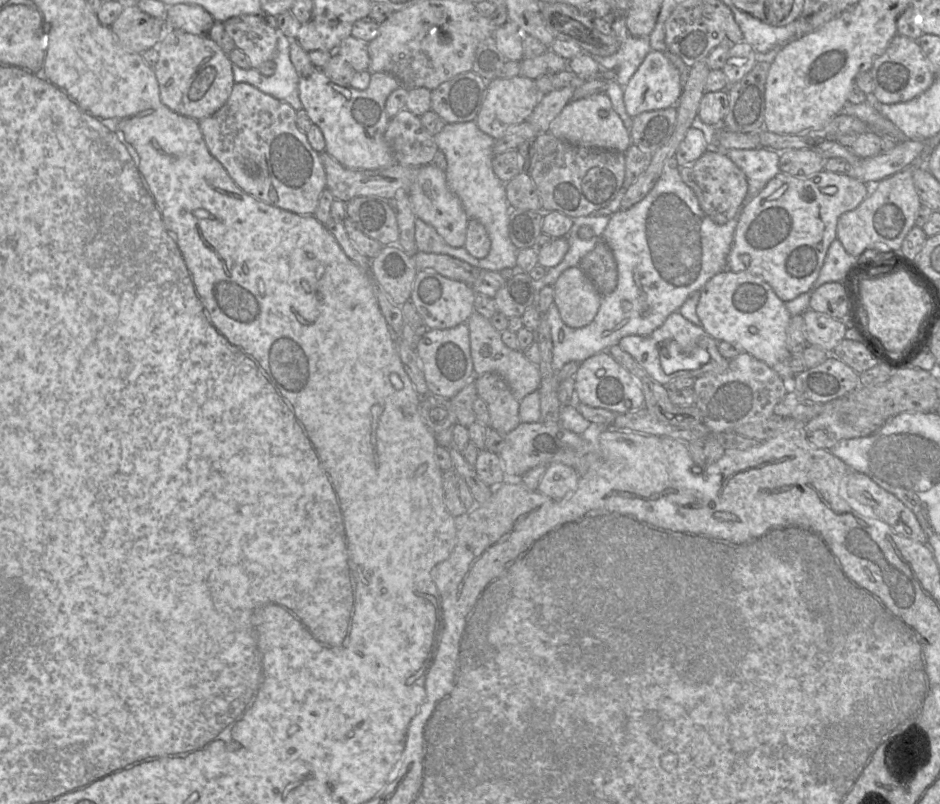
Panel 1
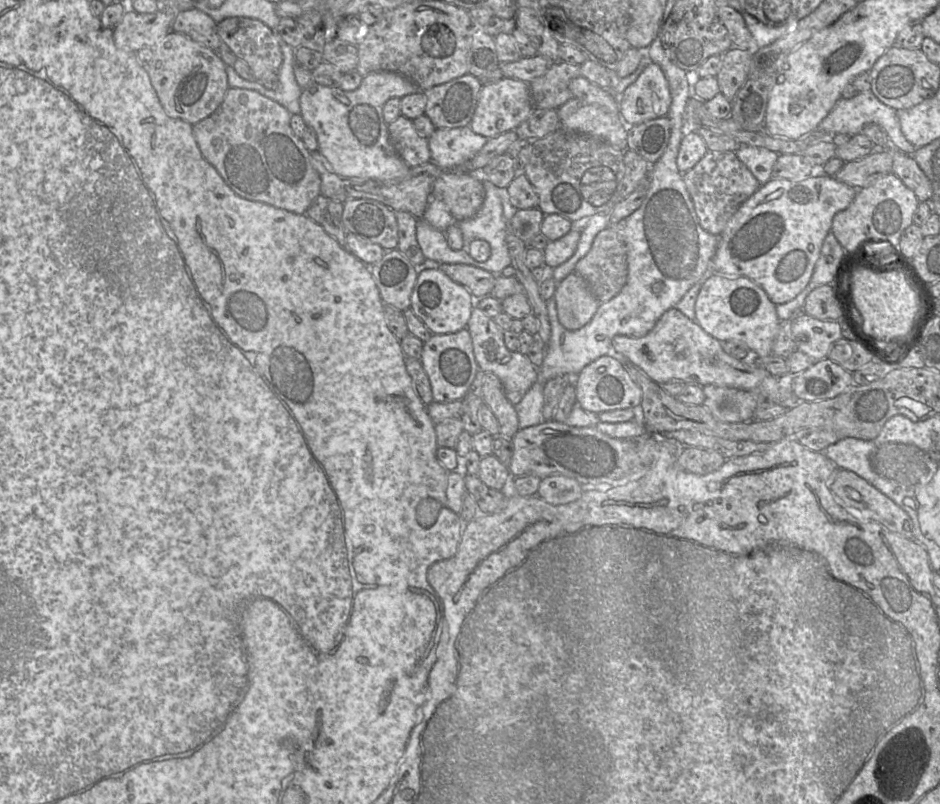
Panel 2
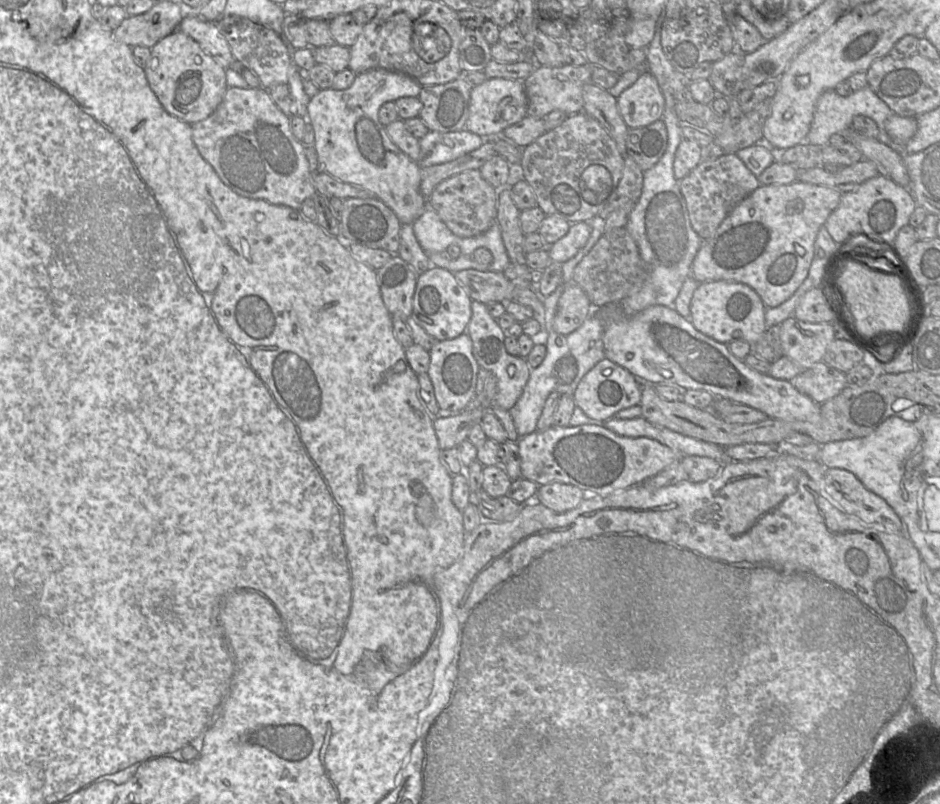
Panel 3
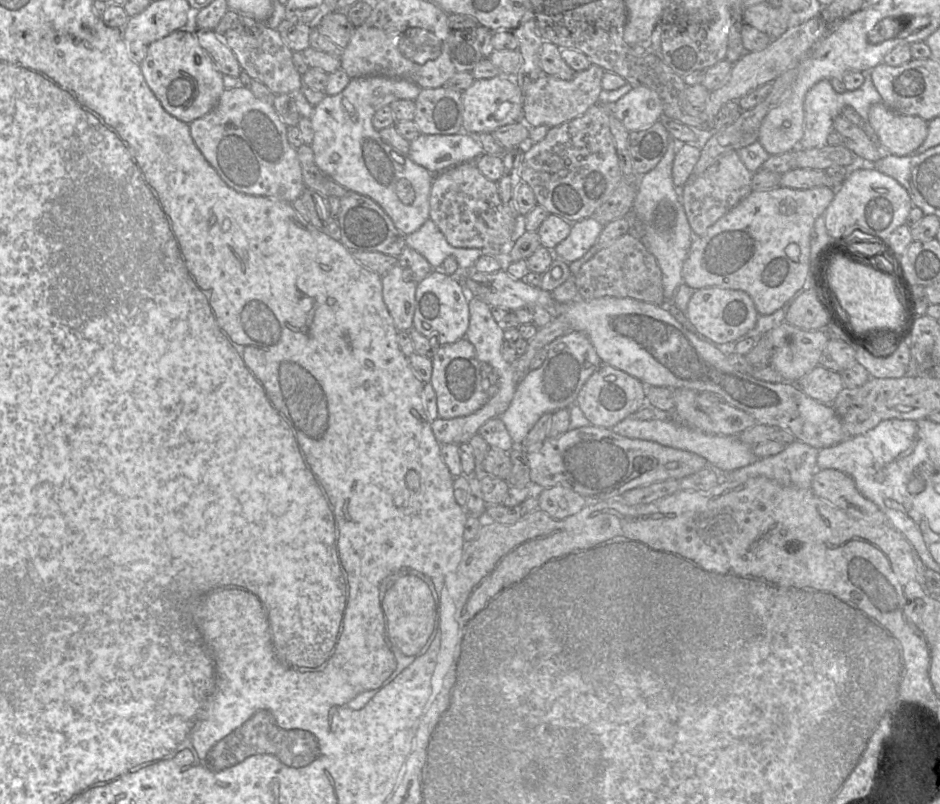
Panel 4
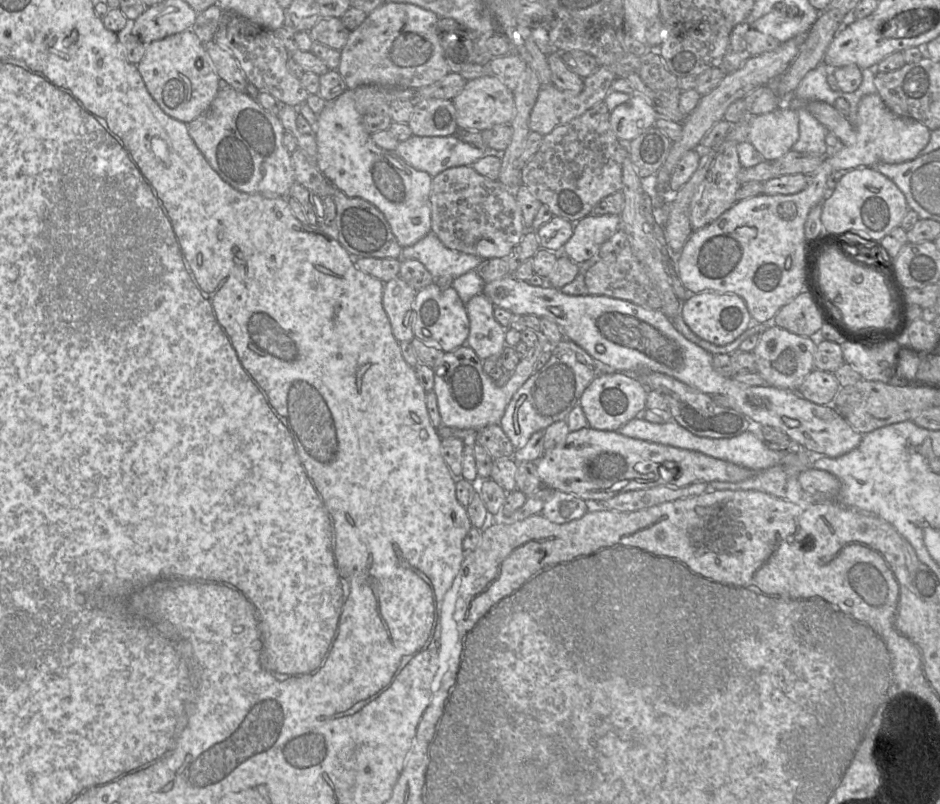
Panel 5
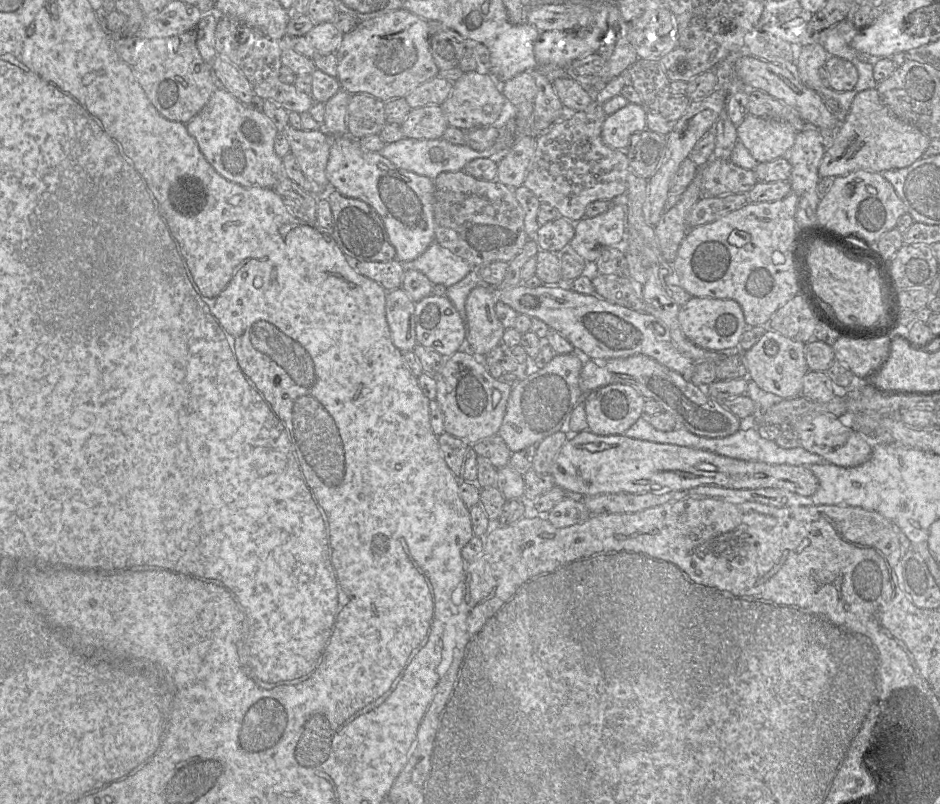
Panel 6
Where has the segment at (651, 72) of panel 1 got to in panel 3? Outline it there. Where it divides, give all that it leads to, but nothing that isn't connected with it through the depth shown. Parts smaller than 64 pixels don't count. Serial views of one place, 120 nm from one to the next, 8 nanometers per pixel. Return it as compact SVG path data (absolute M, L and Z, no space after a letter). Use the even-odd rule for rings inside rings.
M648 70L641 73L636 82L617 98L619 113L629 129L645 127L662 119L665 99L657 79Z

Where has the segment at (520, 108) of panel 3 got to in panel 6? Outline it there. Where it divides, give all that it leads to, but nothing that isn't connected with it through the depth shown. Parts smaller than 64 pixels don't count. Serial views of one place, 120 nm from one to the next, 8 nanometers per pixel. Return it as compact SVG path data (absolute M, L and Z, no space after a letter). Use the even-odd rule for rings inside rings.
M476 71L465 73L454 82L450 95L440 106L449 126L465 132L514 120L514 106L512 108L512 104L504 97L501 85L492 75L480 74Z

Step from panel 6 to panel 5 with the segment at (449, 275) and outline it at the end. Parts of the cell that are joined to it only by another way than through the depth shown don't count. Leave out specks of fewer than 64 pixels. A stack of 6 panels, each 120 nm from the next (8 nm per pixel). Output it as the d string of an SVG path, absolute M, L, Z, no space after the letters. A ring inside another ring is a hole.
M433 231L414 245L402 248L397 259L400 262L406 259L418 260L434 279L444 275L450 275L455 279L475 270L483 261L478 256L447 248Z

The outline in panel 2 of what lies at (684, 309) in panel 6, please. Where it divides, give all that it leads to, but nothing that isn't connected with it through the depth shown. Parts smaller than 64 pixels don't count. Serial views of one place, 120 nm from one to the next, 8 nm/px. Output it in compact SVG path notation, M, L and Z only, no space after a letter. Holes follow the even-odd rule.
M710 272L701 281L701 289L695 302L695 316L695 322L720 342L742 341L755 358L773 355L772 345L780 322L776 305L751 279Z

